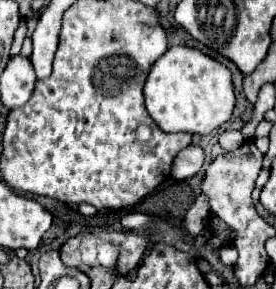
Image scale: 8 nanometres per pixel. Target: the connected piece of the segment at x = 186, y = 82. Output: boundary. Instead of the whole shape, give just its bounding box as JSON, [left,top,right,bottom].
[144,46,232,136]

